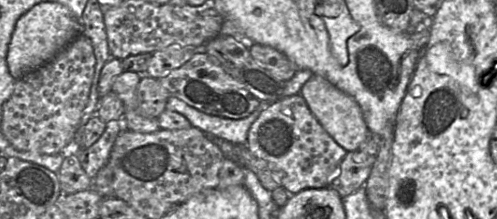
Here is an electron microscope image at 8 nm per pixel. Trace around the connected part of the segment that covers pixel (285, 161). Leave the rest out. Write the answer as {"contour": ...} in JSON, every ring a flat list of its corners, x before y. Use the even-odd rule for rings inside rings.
{"contour":[[300,93,281,98,261,112,249,129,247,147,253,155,267,163,275,178,288,191,289,197,304,189,328,187,347,154,324,130]]}

